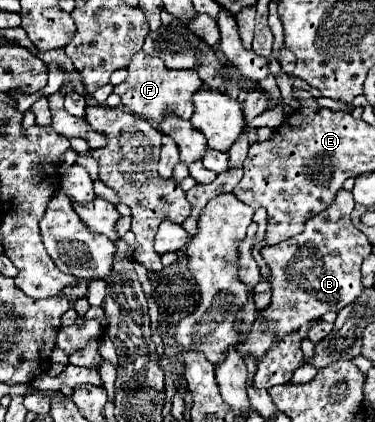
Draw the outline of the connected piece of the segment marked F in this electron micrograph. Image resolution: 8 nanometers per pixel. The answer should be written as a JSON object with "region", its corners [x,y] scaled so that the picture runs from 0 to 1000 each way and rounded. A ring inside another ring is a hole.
{"region":[[[371,121],[349,140],[339,168],[344,168],[339,187],[307,206],[307,220],[323,230],[333,263],[376,282],[403,282],[408,291],[424,291],[451,263],[477,273],[483,282],[509,282],[515,273],[509,230],[541,206],[525,168],[456,168],[429,149],[429,140],[403,135],[381,121]]]}

